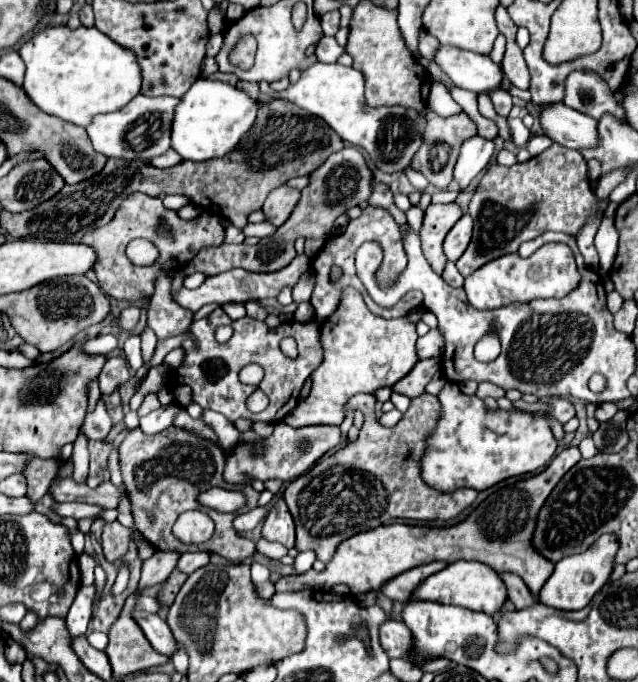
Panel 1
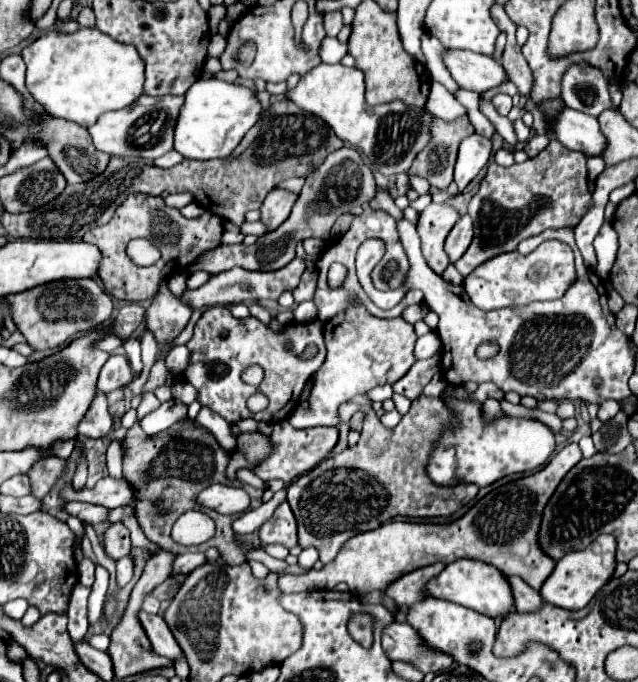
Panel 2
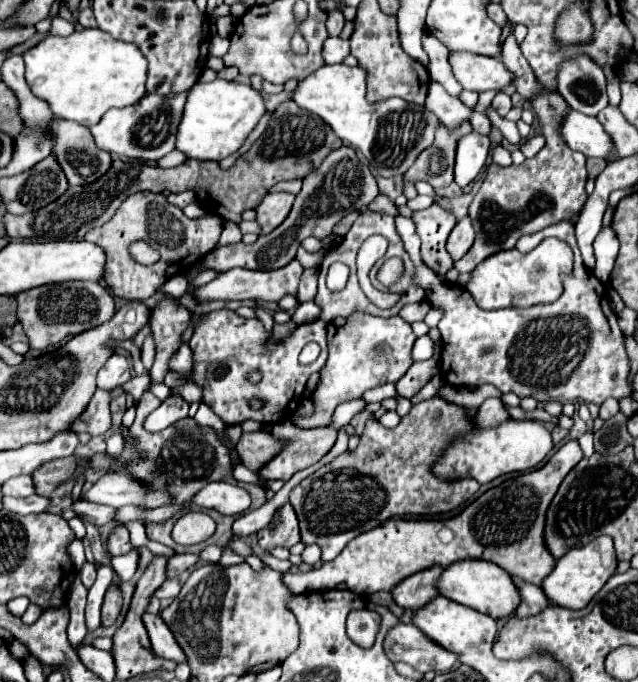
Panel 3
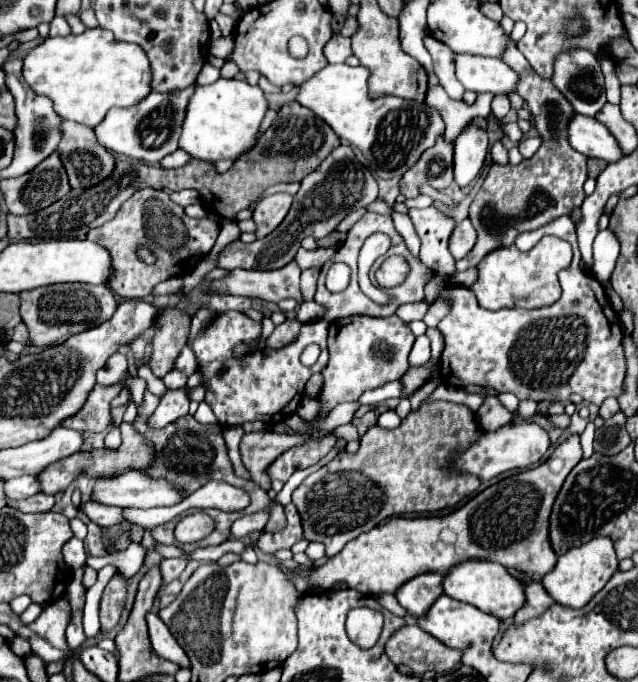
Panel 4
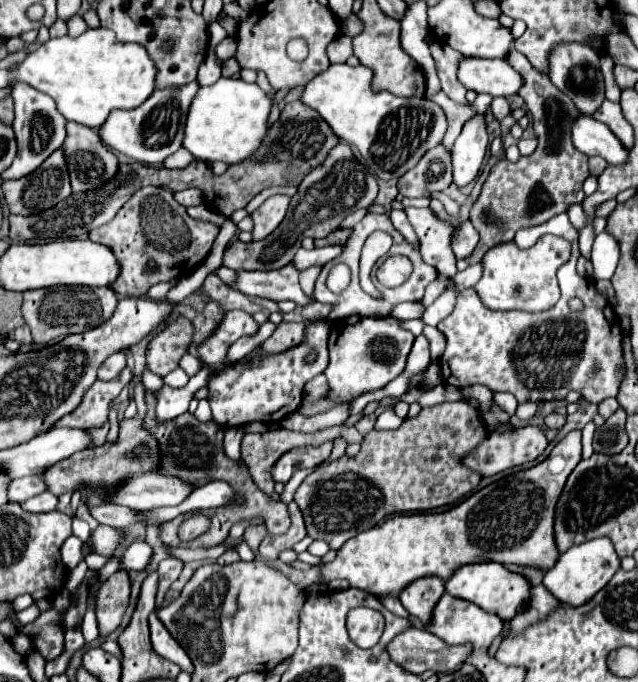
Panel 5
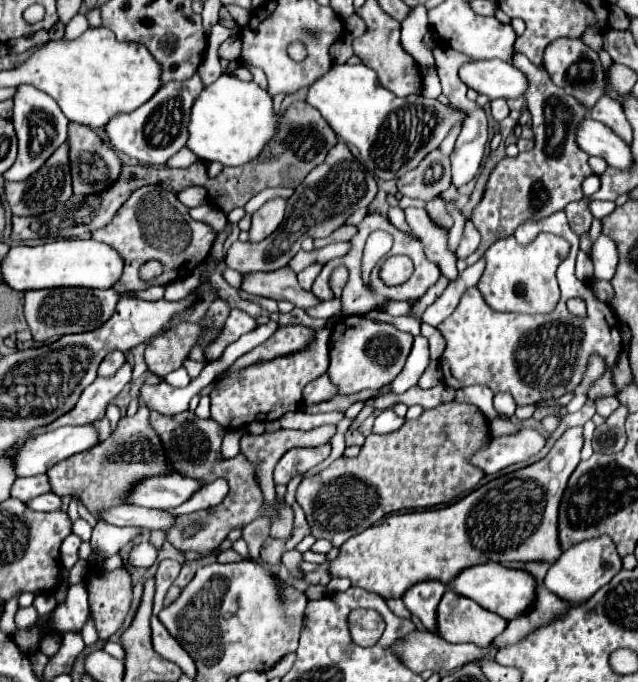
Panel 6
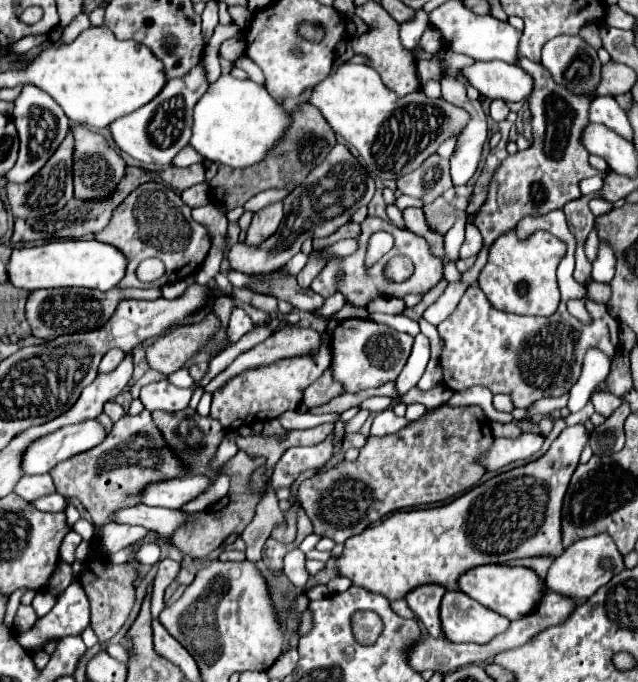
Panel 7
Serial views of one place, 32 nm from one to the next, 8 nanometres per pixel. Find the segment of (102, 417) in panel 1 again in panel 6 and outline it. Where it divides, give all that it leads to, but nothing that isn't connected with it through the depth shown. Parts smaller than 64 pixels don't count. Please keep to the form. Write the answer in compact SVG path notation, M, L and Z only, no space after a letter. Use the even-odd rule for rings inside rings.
M124 362L124 366L120 366L120 370L114 374L114 376L98 376L94 380L94 384L90 384L78 404L72 408L72 412L66 412L64 416L56 418L52 424L46 424L46 428L36 428L28 434L28 438L36 438L36 434L44 434L44 432L52 432L60 426L66 426L66 424L86 424L86 422L96 422L104 416L106 412L106 406L108 402L112 402L120 392L122 388L132 380L132 366L130 362Z

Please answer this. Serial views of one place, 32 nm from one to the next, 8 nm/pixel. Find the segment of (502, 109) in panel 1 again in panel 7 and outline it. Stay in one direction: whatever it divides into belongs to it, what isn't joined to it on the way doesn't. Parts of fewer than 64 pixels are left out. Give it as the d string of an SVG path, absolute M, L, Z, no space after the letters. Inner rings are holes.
M494 100L494 102L490 104L490 116L492 116L492 120L496 120L496 122L506 120L508 112L510 112L510 110L508 110L506 102L502 102L502 100Z

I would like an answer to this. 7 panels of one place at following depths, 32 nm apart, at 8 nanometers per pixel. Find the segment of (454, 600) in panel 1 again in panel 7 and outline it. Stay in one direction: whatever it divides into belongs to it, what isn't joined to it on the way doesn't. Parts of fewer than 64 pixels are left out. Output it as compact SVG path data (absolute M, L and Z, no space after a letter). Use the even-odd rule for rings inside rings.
M486 564L486 566L468 570L460 578L458 590L466 592L468 596L472 596L480 604L488 606L490 610L506 616L508 620L518 620L520 616L526 616L528 612L532 612L532 608L536 608L536 604L540 604L540 596L544 596L544 592L548 592L544 580L532 568L504 566L504 564Z

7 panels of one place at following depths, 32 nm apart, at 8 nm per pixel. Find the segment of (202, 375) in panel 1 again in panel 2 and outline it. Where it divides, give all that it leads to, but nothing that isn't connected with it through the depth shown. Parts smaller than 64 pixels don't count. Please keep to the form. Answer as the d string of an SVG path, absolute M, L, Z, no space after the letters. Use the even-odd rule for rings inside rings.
M224 306L204 312L204 316L194 326L192 340L186 346L190 348L190 366L186 368L184 378L188 378L198 388L198 402L220 414L230 424L246 418L254 418L256 422L264 420L266 424L286 420L298 406L304 384L316 372L316 368L324 364L326 356L324 324L320 320L308 324L292 324L282 334L276 334L256 318L234 318ZM286 344L290 344L290 350L286 348ZM308 344L316 344L318 354L312 360L304 362L300 360L300 352ZM250 366L260 366L264 370L264 380L256 388L242 380L242 372ZM256 392L264 392L270 402L268 408L262 412L250 412L246 406L248 398Z

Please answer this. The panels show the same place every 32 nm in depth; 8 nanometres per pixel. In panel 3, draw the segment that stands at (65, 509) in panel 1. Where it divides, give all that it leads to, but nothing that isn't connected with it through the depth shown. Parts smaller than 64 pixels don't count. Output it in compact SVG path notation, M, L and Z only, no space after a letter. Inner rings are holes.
M80 500L76 502L74 506L74 512L82 518L86 518L88 522L96 524L96 526L104 526L104 524L110 524L110 522L116 522L116 508L104 508L100 504L92 504L92 502L86 502L86 500Z

